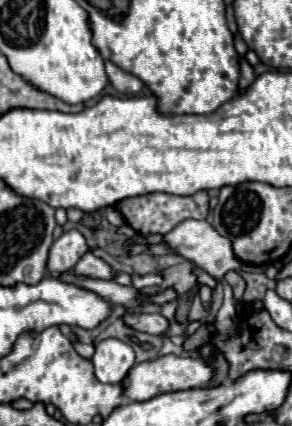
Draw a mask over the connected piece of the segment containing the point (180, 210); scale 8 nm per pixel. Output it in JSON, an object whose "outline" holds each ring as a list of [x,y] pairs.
{"outline":[[[205,191],[189,195],[189,197],[177,197],[169,193],[149,193],[145,197],[131,197],[125,201],[117,203],[117,209],[123,213],[125,221],[141,235],[151,235],[151,233],[167,233],[173,229],[173,225],[181,223],[183,219],[205,219],[209,213],[209,197]]]}

